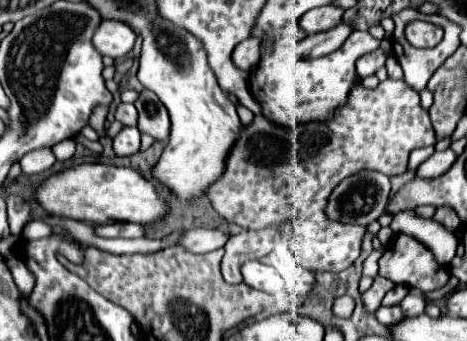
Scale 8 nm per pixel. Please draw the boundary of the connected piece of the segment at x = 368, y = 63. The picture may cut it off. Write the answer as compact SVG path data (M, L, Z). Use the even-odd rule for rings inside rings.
M375 49L357 59L357 75L363 79L367 75L373 75L383 65L385 65L385 53L381 49Z

